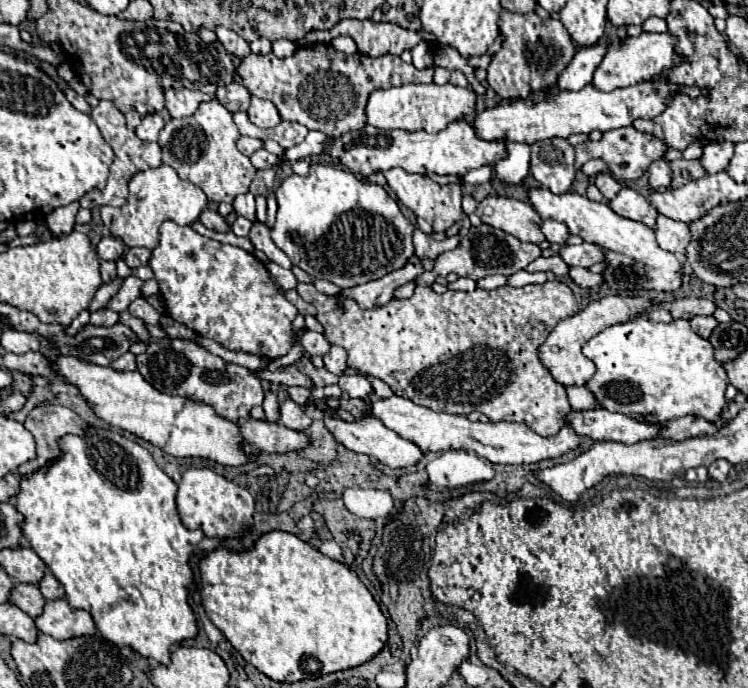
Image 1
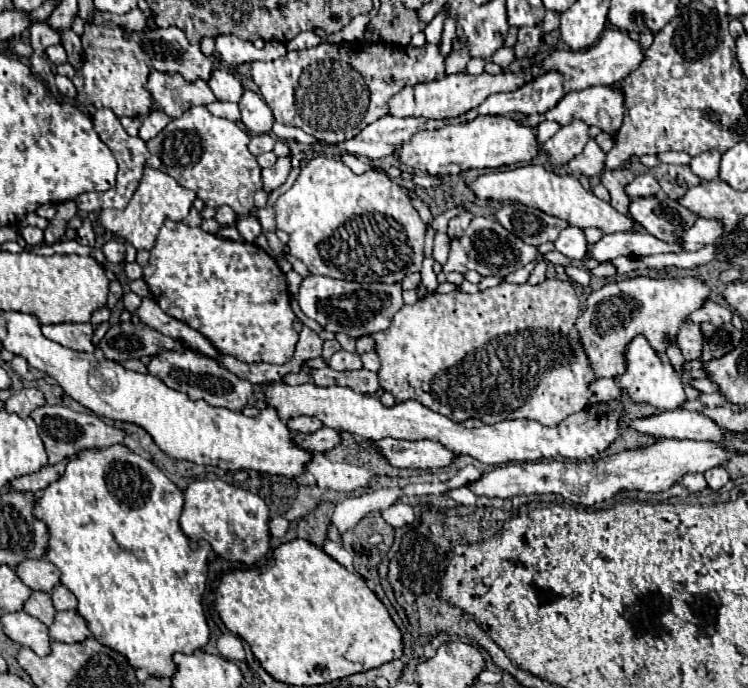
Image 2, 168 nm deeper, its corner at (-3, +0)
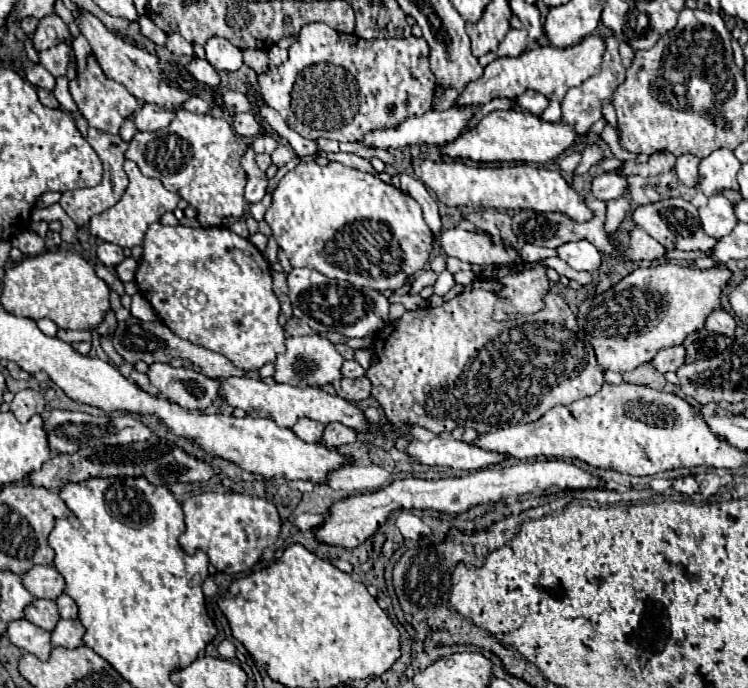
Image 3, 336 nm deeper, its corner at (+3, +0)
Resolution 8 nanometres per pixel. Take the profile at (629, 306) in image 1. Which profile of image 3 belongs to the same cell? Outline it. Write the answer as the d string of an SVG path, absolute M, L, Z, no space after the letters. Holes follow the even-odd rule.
M676 264L638 268L608 292L584 300L578 312L578 326L588 334L604 370L634 370L650 362L658 350L678 346L688 334L702 330L708 314L720 308L720 294L730 280L732 272L718 264L706 270Z

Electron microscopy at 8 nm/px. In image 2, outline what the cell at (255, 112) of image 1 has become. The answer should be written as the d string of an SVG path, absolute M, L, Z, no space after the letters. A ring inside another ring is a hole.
M246 90L240 100L240 112L242 112L242 124L254 132L254 134L268 134L274 124L274 114L270 106L262 100L260 94Z

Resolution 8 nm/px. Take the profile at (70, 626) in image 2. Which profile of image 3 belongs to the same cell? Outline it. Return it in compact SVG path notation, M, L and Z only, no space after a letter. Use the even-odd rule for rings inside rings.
M60 620L52 632L52 646L62 646L62 648L78 648L82 646L82 636L86 628L82 626L80 620Z

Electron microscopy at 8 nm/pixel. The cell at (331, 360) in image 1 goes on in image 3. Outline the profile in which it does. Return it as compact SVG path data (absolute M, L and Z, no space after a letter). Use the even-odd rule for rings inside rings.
M346 360L342 366L342 374L344 378L360 378L364 376L364 368L356 360Z

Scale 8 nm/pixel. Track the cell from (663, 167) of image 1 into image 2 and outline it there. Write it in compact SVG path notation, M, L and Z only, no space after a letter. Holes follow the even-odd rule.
M642 174L636 176L628 186L626 186L626 194L636 198L636 196L654 196L660 190L658 180L652 174Z

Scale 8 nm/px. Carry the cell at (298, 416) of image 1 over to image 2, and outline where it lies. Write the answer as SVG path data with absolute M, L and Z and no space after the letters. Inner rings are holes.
M296 416L296 418L290 418L286 424L288 424L290 430L294 430L294 432L304 432L304 434L316 432L316 430L320 430L320 428L324 426L324 424L322 424L318 418L314 418L314 416Z

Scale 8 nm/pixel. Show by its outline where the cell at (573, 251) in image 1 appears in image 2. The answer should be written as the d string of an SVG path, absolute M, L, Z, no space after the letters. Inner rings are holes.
M616 232L602 236L590 246L590 258L608 262L616 256L646 256L662 252L682 252L678 244L668 244L646 232Z

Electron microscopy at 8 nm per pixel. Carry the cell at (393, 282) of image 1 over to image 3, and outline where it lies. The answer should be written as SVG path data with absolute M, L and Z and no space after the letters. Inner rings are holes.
M292 268L288 288L294 316L302 318L314 332L342 332L348 338L364 338L374 336L388 324L388 300L378 290L356 290L350 282L330 280L310 268Z

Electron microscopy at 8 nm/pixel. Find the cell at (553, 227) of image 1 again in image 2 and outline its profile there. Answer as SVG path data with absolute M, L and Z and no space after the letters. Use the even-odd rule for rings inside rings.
M574 226L564 228L554 244L556 244L556 250L562 252L564 256L568 256L570 260L582 260L588 254L588 244L586 244L584 232Z

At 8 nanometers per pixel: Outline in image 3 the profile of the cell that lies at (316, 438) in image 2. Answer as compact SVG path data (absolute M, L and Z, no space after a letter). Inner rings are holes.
M334 422L334 424L328 424L326 430L324 430L324 436L322 436L322 444L332 448L332 446L342 446L342 444L350 444L356 440L356 430L340 424L340 422Z

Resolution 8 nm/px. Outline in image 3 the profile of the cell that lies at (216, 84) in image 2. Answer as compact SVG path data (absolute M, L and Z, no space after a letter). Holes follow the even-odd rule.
M194 56L194 58L188 62L186 70L188 70L198 82L202 82L202 84L206 84L206 86L210 86L210 88L216 88L216 86L220 84L218 72L216 72L206 60L202 60L202 58L196 58L196 56Z

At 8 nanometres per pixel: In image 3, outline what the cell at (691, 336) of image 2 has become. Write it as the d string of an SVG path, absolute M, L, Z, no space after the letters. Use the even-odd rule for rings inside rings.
M674 346L674 348L664 348L660 350L654 358L652 358L652 366L658 370L658 372L676 372L682 364L684 364L684 356L686 356L686 350L684 346Z

